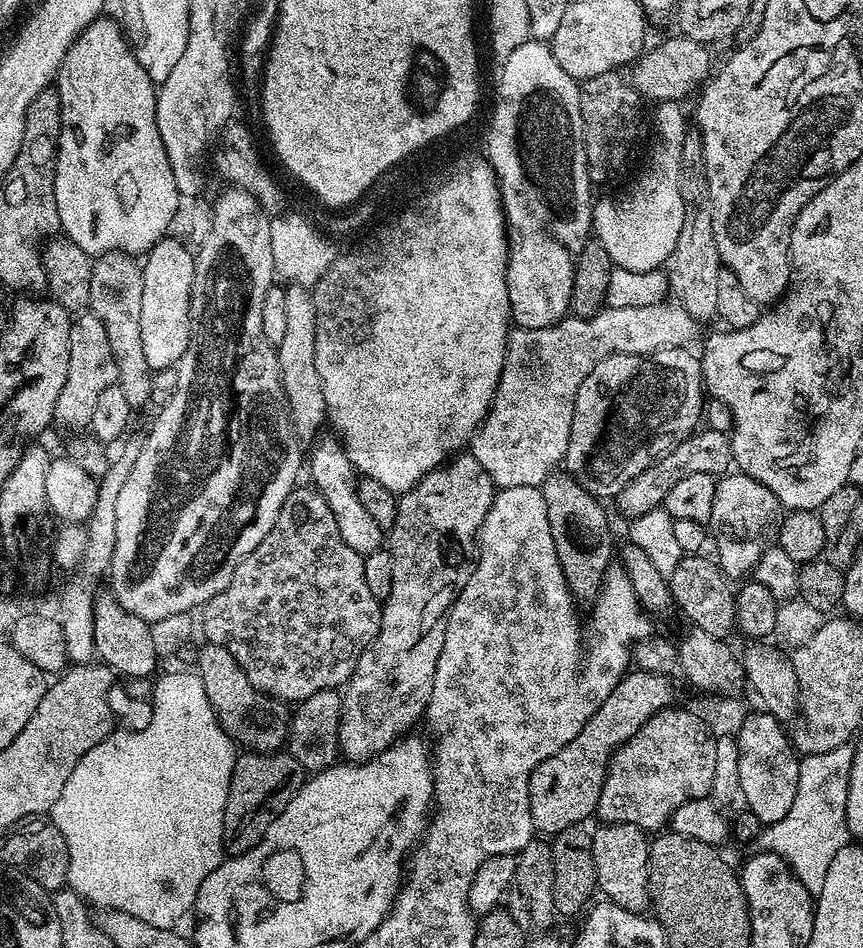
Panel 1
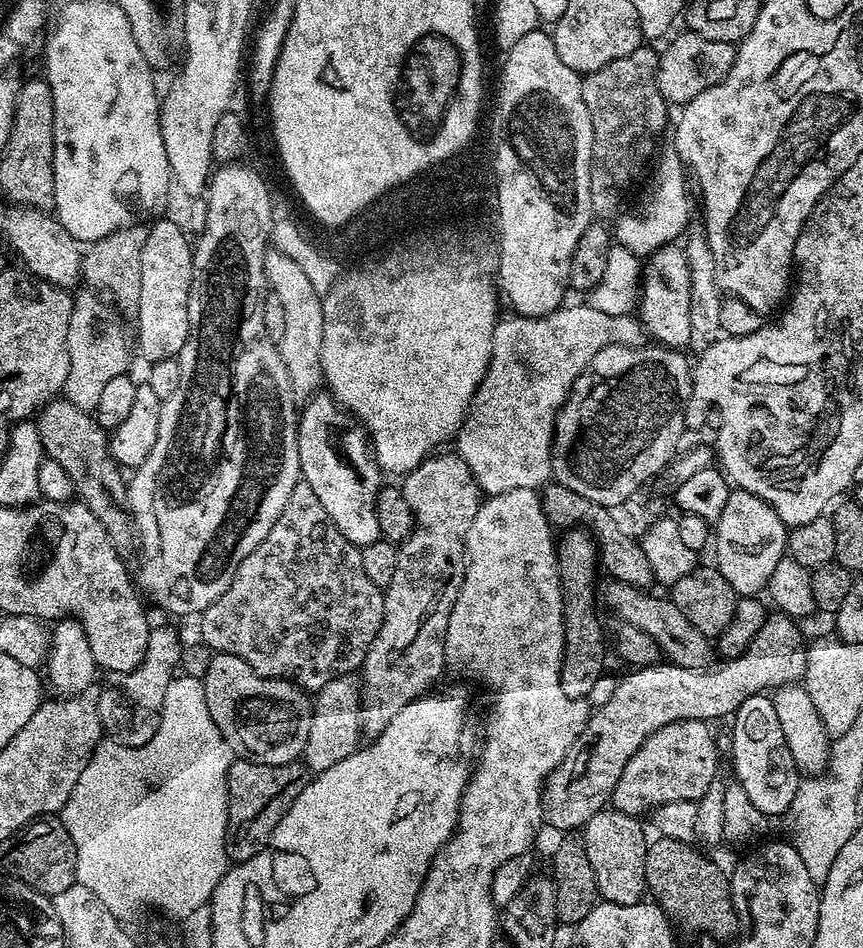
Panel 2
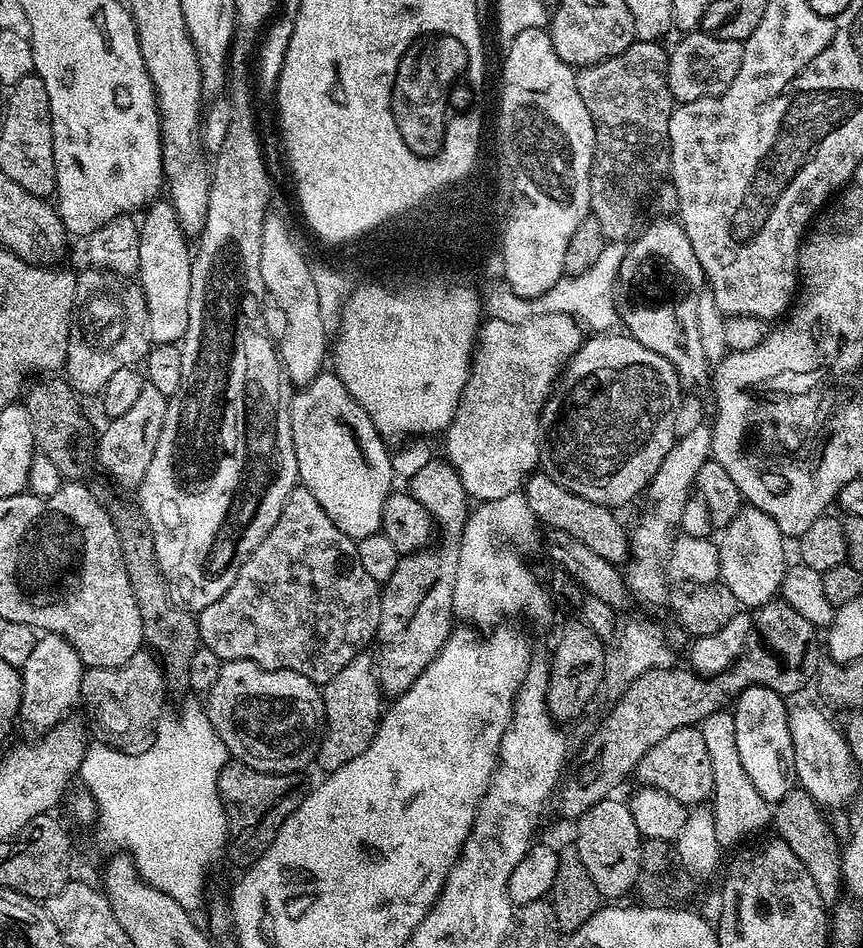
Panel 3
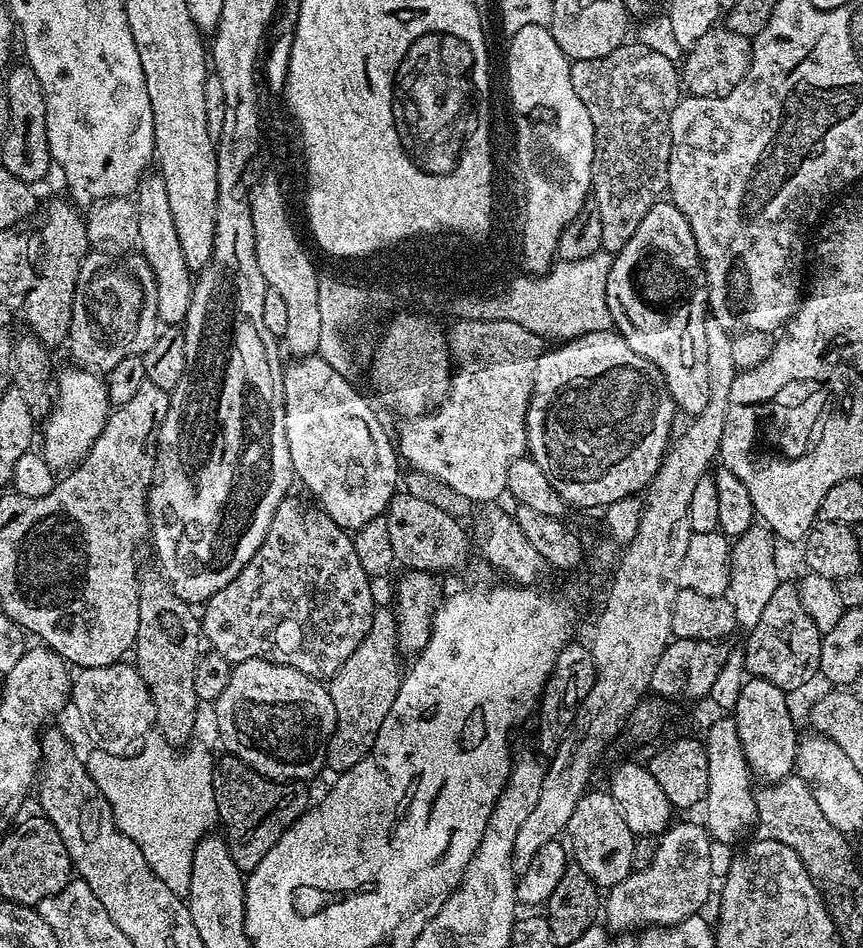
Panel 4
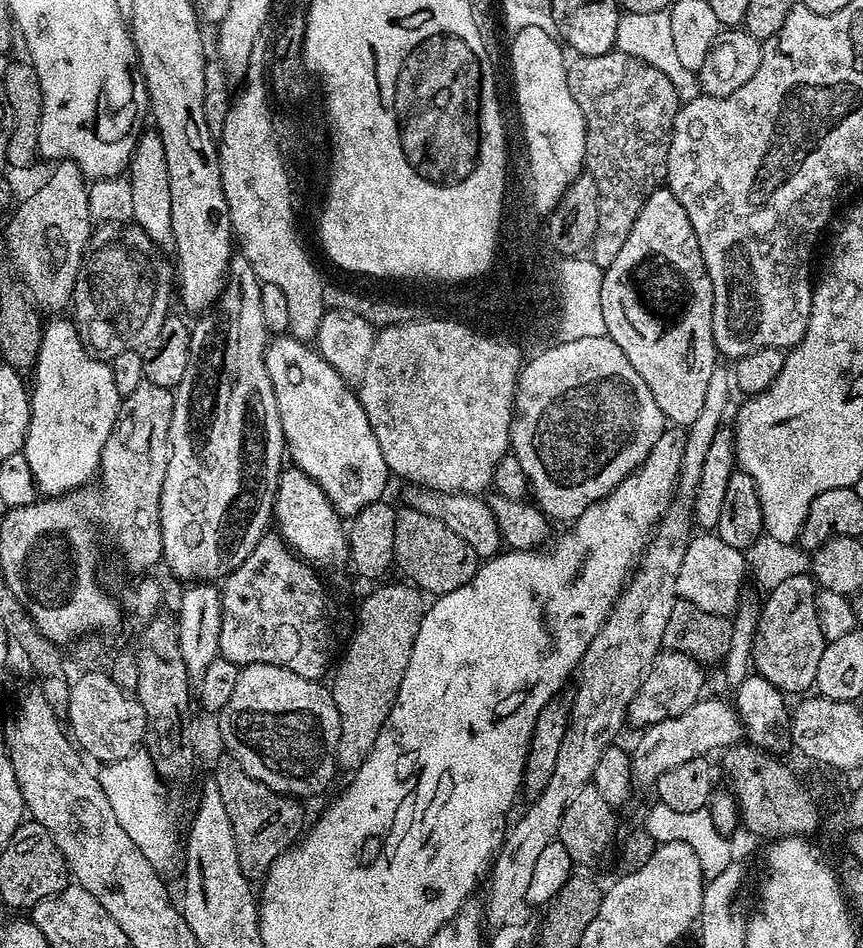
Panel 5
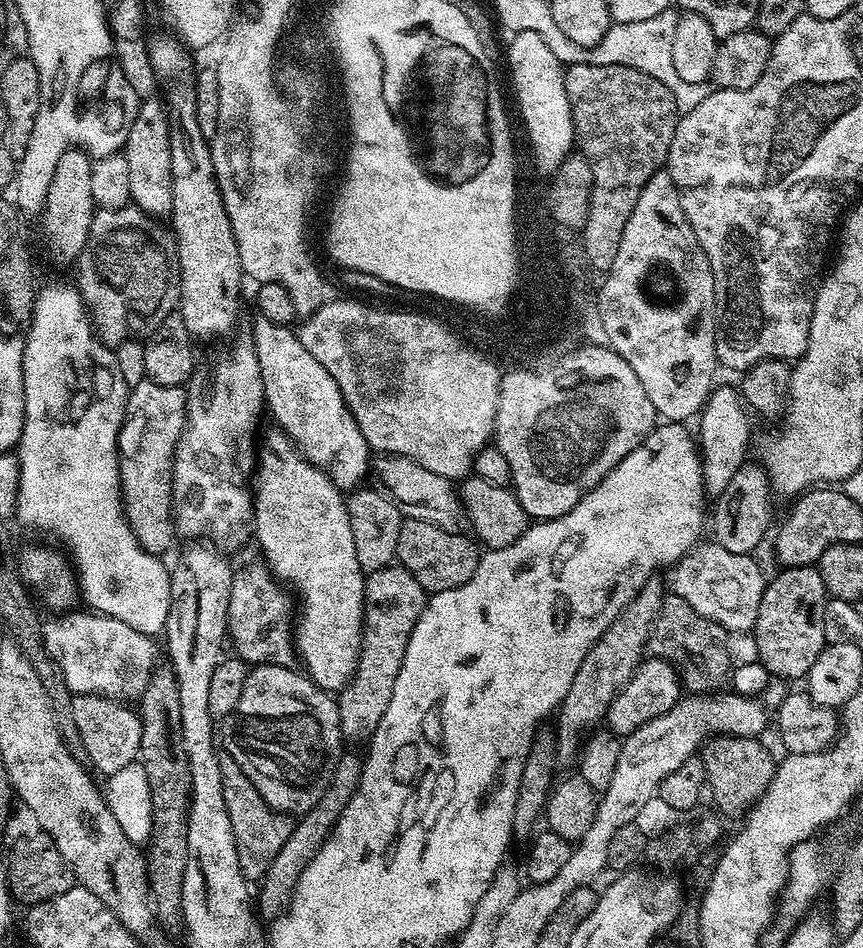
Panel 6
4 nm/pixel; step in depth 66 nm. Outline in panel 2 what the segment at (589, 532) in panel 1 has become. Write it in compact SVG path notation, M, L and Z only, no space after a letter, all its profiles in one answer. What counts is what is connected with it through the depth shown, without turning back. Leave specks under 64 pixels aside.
M573 526L559 537L556 546L556 564L560 568L560 589L564 592L564 657L560 682L562 694L572 700L589 697L594 682L604 675L604 632L600 629L598 607L598 557L596 541L583 527Z

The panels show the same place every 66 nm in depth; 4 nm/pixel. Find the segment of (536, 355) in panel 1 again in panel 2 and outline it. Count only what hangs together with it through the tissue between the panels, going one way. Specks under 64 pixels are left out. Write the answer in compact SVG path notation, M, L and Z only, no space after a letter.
M591 303L572 304L555 308L545 316L509 315L509 320L497 319L492 343L490 366L476 387L476 396L468 407L464 425L454 437L455 451L470 468L481 493L488 496L506 494L506 490L519 488L543 489L552 480L552 446L556 430L556 415L566 402L578 374L586 370L590 358L611 344L631 348L641 347L646 332L635 315L611 316L602 314Z

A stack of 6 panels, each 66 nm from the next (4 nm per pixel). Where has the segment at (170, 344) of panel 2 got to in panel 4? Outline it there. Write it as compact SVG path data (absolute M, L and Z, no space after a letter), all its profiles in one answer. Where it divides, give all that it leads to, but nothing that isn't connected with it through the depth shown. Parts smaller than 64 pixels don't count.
M159 174L145 175L134 192L136 209L138 210L139 251L144 251L148 259L150 274L156 280L158 290L158 314L161 325L183 325L192 301L194 283L193 269L186 262L186 254L182 254L182 245L178 243L178 230L174 230L174 218L170 214L170 198L166 195L166 182L162 182Z

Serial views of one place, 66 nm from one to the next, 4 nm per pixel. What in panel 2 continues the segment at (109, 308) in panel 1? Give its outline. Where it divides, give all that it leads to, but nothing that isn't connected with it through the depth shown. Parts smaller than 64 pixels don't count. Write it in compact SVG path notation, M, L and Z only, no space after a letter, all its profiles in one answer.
M139 226L117 228L116 232L89 243L83 249L82 280L91 291L107 298L121 314L135 313L138 294L142 294L142 258L140 247L144 245L145 229Z

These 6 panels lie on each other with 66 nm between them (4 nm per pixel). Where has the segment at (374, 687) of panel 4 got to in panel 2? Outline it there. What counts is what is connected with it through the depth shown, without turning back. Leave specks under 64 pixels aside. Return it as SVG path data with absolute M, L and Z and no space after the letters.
M355 675L340 676L336 680L326 682L312 700L312 721L308 727L308 737L302 763L309 773L330 770L334 762L342 762L342 758L350 758L362 744L360 726L360 694L362 684Z

